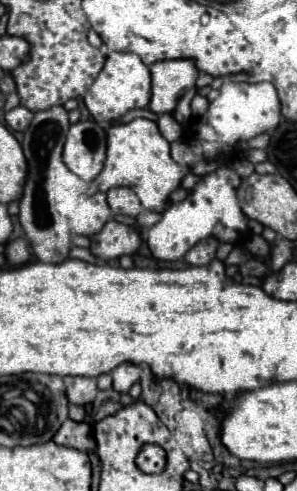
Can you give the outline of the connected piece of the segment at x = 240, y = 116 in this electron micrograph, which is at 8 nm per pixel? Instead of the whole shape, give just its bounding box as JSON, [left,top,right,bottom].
[202,79,280,155]

